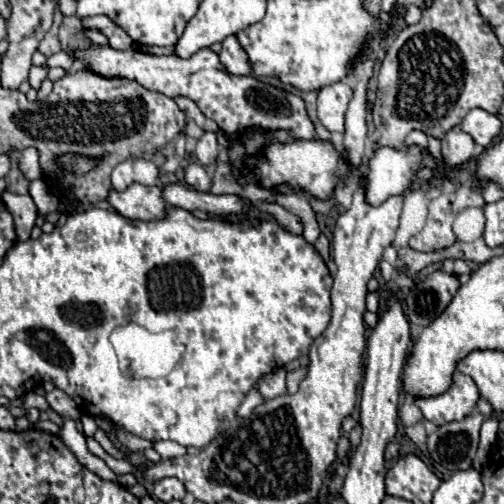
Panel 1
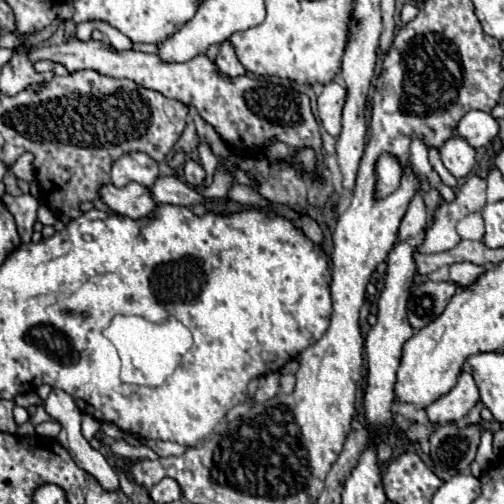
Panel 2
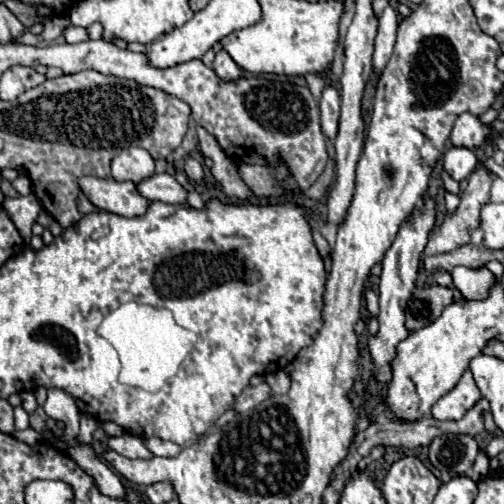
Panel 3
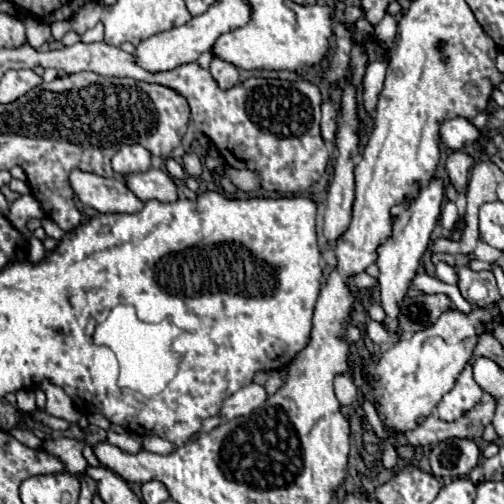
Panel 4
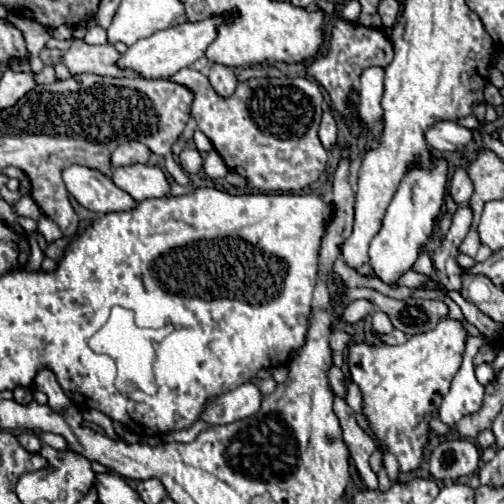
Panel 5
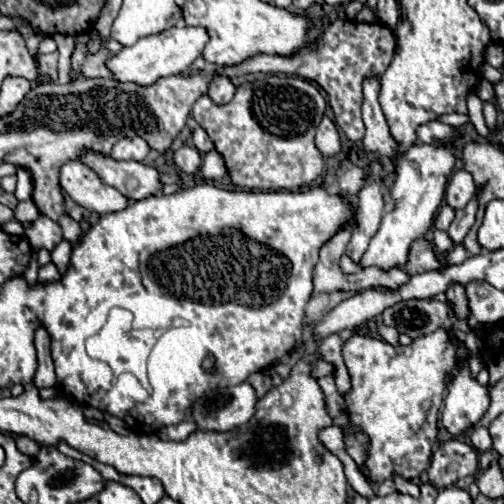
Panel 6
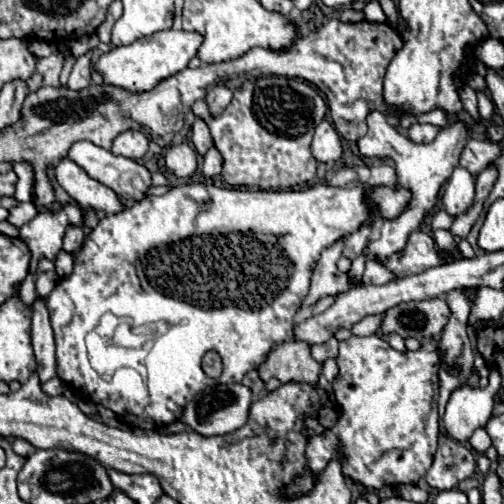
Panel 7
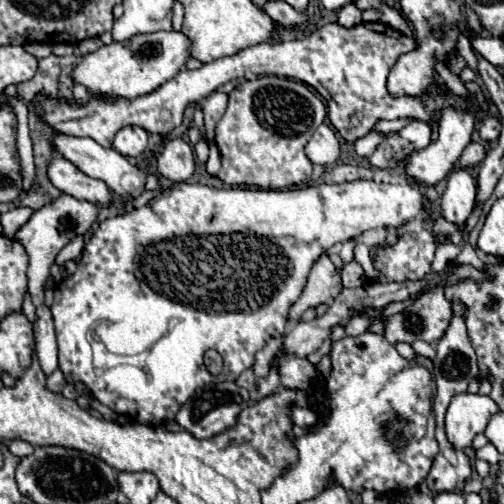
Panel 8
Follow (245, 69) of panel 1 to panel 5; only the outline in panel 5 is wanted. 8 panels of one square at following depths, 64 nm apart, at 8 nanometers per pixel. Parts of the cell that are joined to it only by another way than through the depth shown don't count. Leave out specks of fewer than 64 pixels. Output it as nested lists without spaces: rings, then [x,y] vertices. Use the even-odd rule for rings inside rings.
[[[212,64],[208,78],[210,78],[214,90],[220,96],[224,96],[224,98],[228,98],[234,92],[236,84],[238,84],[238,78],[236,78],[234,70],[228,68],[228,66],[224,66],[224,64]]]

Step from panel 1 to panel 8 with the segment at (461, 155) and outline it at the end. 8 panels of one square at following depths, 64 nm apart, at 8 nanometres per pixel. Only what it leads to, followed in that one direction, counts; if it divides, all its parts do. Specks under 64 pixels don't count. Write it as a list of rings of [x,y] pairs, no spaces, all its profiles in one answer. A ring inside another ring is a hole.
[[[456,168],[448,176],[448,186],[442,196],[442,216],[454,224],[464,224],[474,210],[476,182],[468,170]]]

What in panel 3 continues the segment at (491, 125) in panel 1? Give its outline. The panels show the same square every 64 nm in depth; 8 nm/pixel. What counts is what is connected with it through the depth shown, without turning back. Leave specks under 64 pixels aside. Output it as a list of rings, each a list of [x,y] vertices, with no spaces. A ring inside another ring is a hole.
[[[460,114],[454,128],[452,128],[452,136],[450,142],[452,144],[460,144],[466,148],[476,148],[482,146],[484,140],[488,138],[488,134],[492,132],[490,124],[484,124],[480,120],[480,116],[474,114]]]

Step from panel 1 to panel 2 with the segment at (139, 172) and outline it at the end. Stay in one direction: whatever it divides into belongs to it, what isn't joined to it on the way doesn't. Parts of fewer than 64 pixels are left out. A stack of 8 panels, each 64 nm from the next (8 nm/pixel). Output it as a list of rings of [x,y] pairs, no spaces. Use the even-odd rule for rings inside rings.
[[[130,152],[122,156],[112,166],[112,184],[122,188],[128,182],[138,182],[144,186],[152,186],[158,178],[158,162],[142,152]]]

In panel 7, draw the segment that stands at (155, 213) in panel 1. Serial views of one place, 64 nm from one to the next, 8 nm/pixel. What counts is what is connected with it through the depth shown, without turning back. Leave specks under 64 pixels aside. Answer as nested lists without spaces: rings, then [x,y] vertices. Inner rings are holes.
[[[64,158],[56,166],[56,180],[70,194],[70,198],[82,208],[92,208],[92,210],[102,210],[102,212],[124,210],[124,204],[114,190],[90,178],[76,162],[68,158]]]

